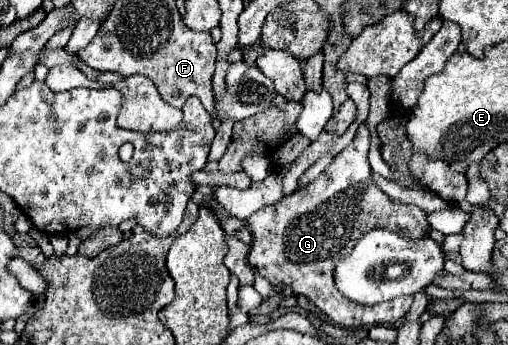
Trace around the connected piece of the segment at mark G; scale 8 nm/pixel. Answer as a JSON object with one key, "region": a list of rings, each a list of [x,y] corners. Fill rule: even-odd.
{"region":[[[366,123],[360,125],[354,141],[336,155],[326,171],[308,183],[304,191],[284,197],[274,207],[262,207],[246,225],[252,233],[248,263],[266,277],[272,285],[290,285],[296,295],[308,297],[330,323],[342,329],[366,329],[374,325],[390,325],[404,317],[412,305],[412,295],[396,297],[378,305],[358,305],[346,299],[334,285],[332,271],[340,257],[344,257],[356,239],[368,229],[390,229],[394,233],[406,231],[410,237],[422,237],[428,231],[426,213],[416,205],[390,199],[370,179],[368,163],[370,133]]]}

